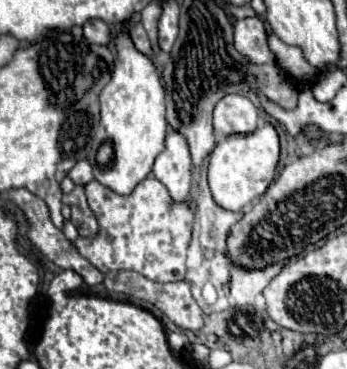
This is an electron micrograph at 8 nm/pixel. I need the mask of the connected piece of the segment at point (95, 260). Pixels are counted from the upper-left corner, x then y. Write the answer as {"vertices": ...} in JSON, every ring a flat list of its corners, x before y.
{"vertices":[[151,175,129,197,115,195,97,181,85,185,85,195,97,217,99,233,95,237,79,237,75,247,89,263,101,273,129,269,157,283,185,279,185,257,193,229,193,211,187,211,187,203,171,203,163,183,151,179]]}

